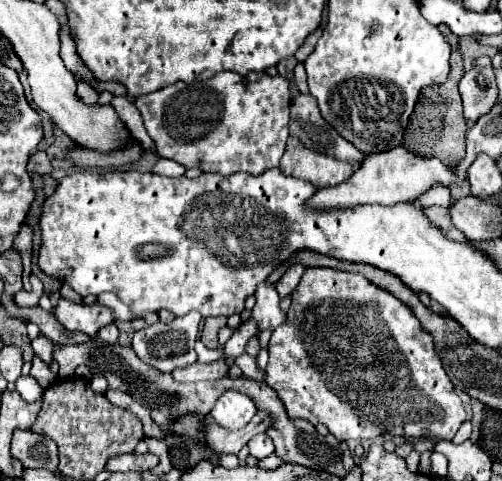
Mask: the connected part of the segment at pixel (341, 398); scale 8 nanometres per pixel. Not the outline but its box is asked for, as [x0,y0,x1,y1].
[266,267,466,441]

